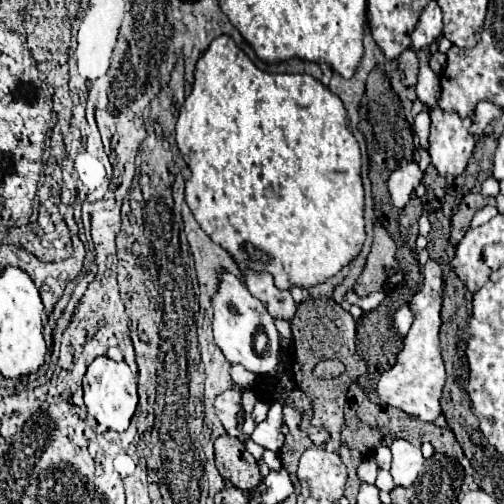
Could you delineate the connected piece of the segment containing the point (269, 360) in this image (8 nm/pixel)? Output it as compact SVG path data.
M222 270L218 278L218 290L212 296L212 308L214 308L212 320L214 340L224 352L226 360L238 362L254 374L276 374L280 338L274 326L274 318L268 314L266 306L248 292L244 282L230 274L228 270Z

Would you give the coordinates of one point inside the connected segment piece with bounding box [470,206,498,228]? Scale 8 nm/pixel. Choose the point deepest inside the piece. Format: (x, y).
(485, 214)

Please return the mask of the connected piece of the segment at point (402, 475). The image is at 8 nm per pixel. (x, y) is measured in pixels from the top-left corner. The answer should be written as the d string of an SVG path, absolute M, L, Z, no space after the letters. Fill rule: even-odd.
M400 438L392 442L390 450L392 450L392 470L390 472L392 472L396 486L404 486L404 488L412 486L424 464L424 456L420 448Z

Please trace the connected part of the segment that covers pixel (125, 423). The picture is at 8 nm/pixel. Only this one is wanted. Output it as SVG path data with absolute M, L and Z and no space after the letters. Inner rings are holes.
M98 356L88 366L84 376L84 406L100 426L106 426L116 432L124 432L130 426L130 418L137 404L137 377L132 374L126 362L116 362L116 360L110 360L108 356Z

